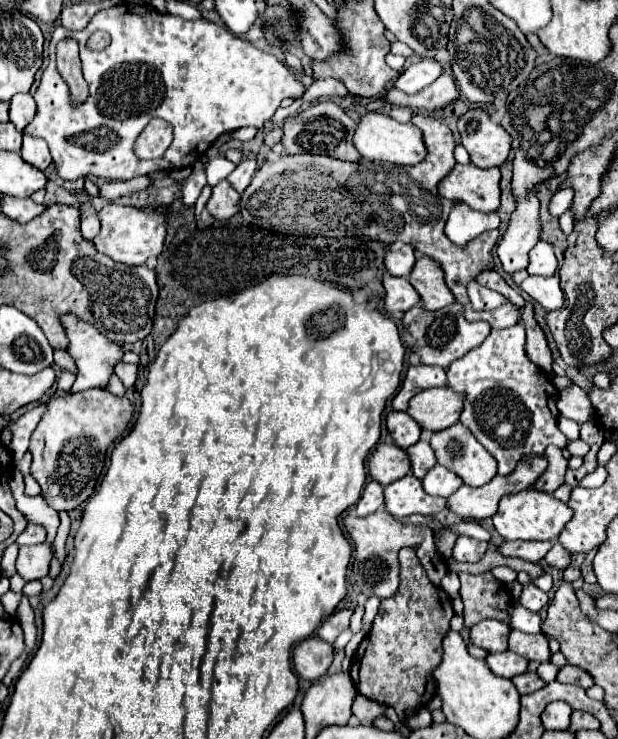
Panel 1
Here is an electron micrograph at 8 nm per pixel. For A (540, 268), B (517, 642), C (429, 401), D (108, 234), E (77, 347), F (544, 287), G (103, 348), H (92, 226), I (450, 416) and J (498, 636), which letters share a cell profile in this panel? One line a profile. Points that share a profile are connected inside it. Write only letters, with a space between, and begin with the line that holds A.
A
B
C I
D
E G
F
H
J

